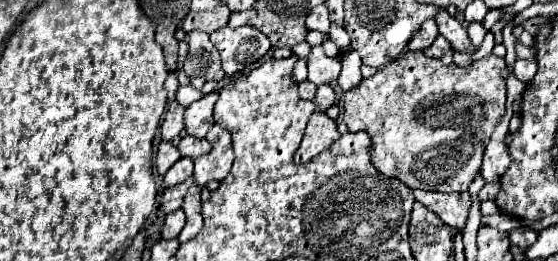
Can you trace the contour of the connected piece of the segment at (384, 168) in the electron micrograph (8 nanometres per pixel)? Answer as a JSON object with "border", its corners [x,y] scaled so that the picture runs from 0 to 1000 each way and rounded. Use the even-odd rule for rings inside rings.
{"border":[[[724,195],[677,264],[663,303],[616,356],[616,471],[624,502],[656,502],[667,533],[667,625],[695,678],[710,678],[738,724],[835,732],[864,640],[867,571],[907,425],[907,234],[875,211],[842,257],[799,249],[792,226],[760,218],[756,195]]]}

